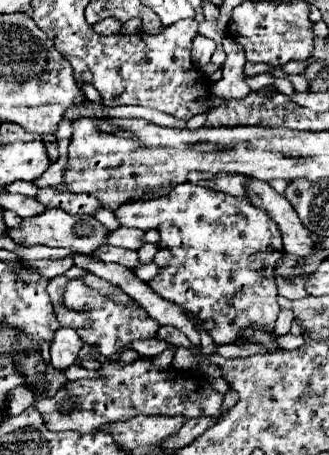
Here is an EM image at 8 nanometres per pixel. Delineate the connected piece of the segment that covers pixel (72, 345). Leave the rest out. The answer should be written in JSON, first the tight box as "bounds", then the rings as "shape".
{"bounds":[50,327,82,369],"shape":[[[70,327],[58,329],[50,343],[50,363],[56,369],[68,369],[78,359],[78,351],[82,349],[82,339]]]}

